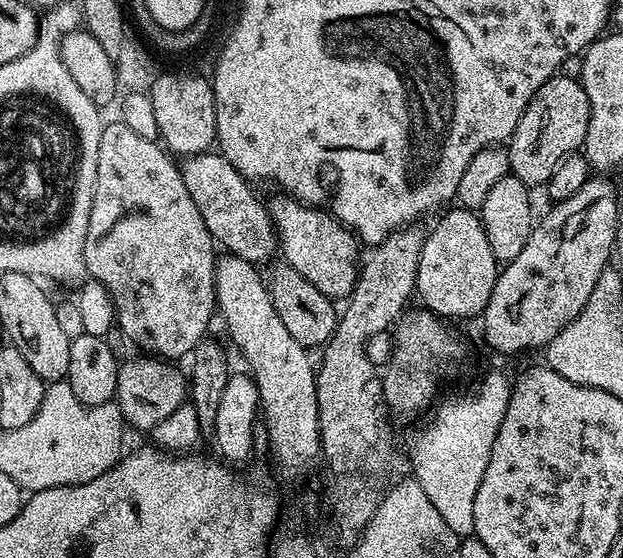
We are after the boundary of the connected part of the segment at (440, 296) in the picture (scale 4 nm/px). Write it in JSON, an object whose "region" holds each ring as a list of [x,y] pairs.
{"region":[[[450,207],[438,219],[434,230],[431,228],[427,232],[426,242],[420,251],[417,296],[422,296],[426,304],[423,306],[429,312],[443,319],[477,318],[492,295],[492,287],[500,272],[500,262],[492,255],[492,246],[488,244],[482,218],[475,210]]]}

